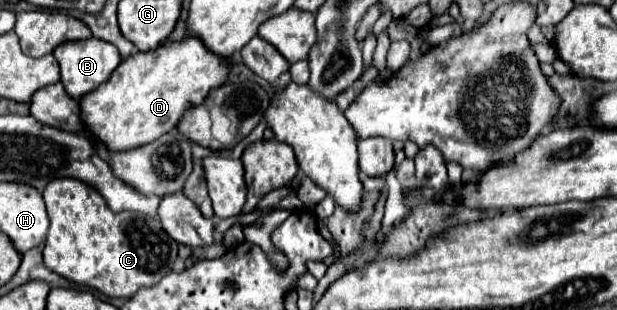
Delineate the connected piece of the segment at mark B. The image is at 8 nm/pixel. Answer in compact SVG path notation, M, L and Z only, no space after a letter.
M90 37L84 41L66 41L54 49L54 57L60 65L60 75L62 75L60 81L72 99L82 99L84 95L92 93L96 87L106 83L110 73L122 61L118 49L112 43L104 39L96 39L96 37Z

